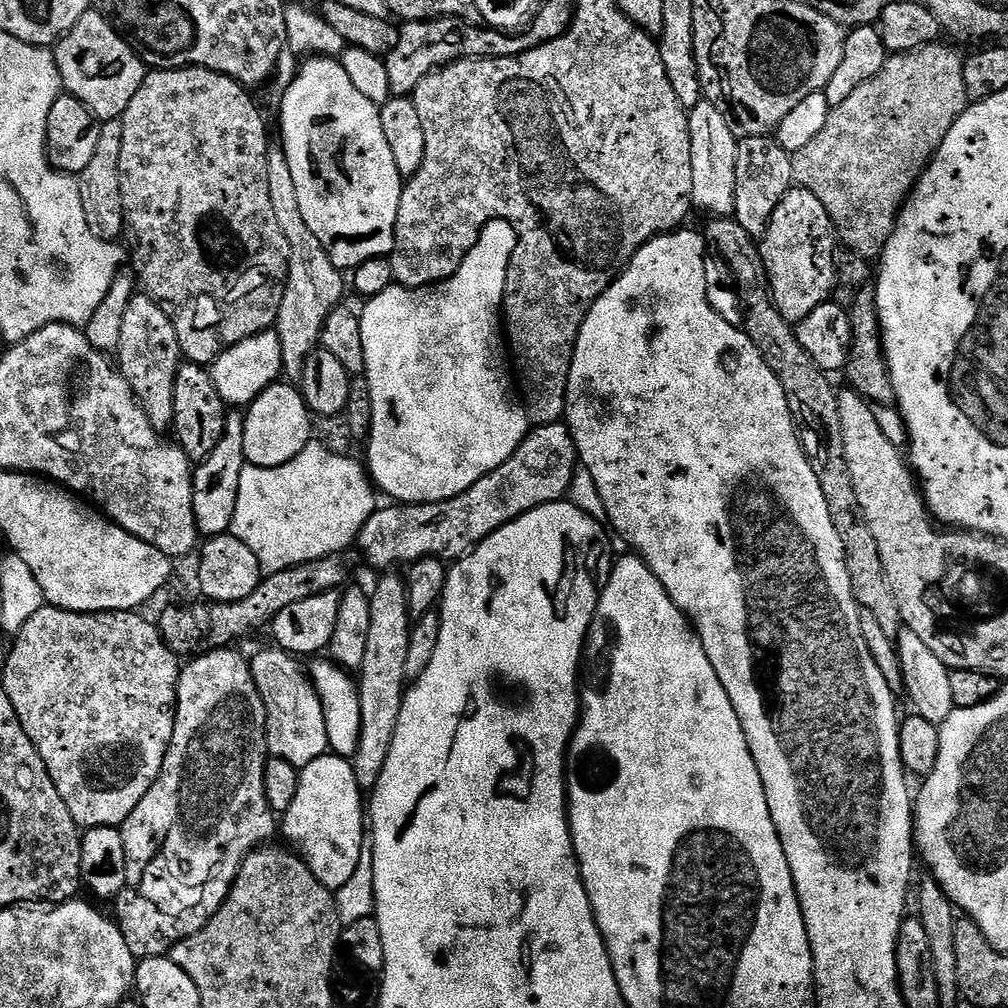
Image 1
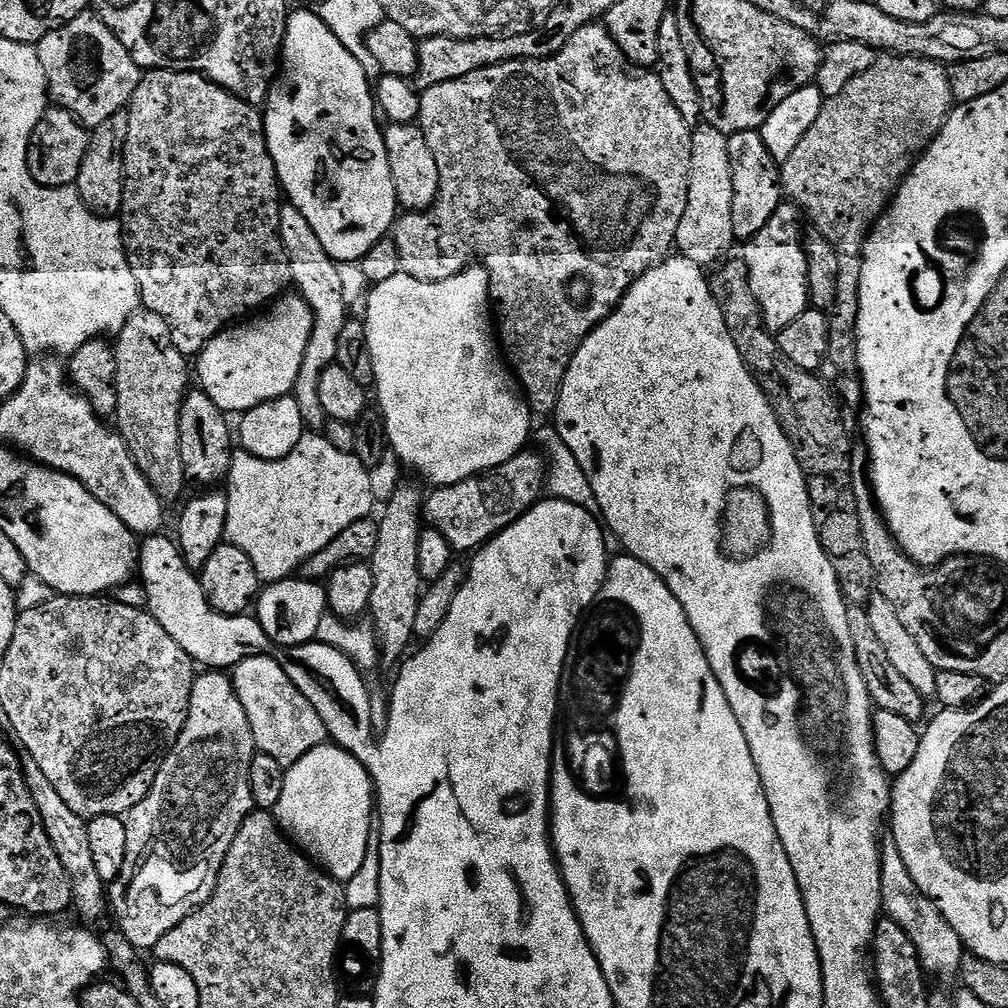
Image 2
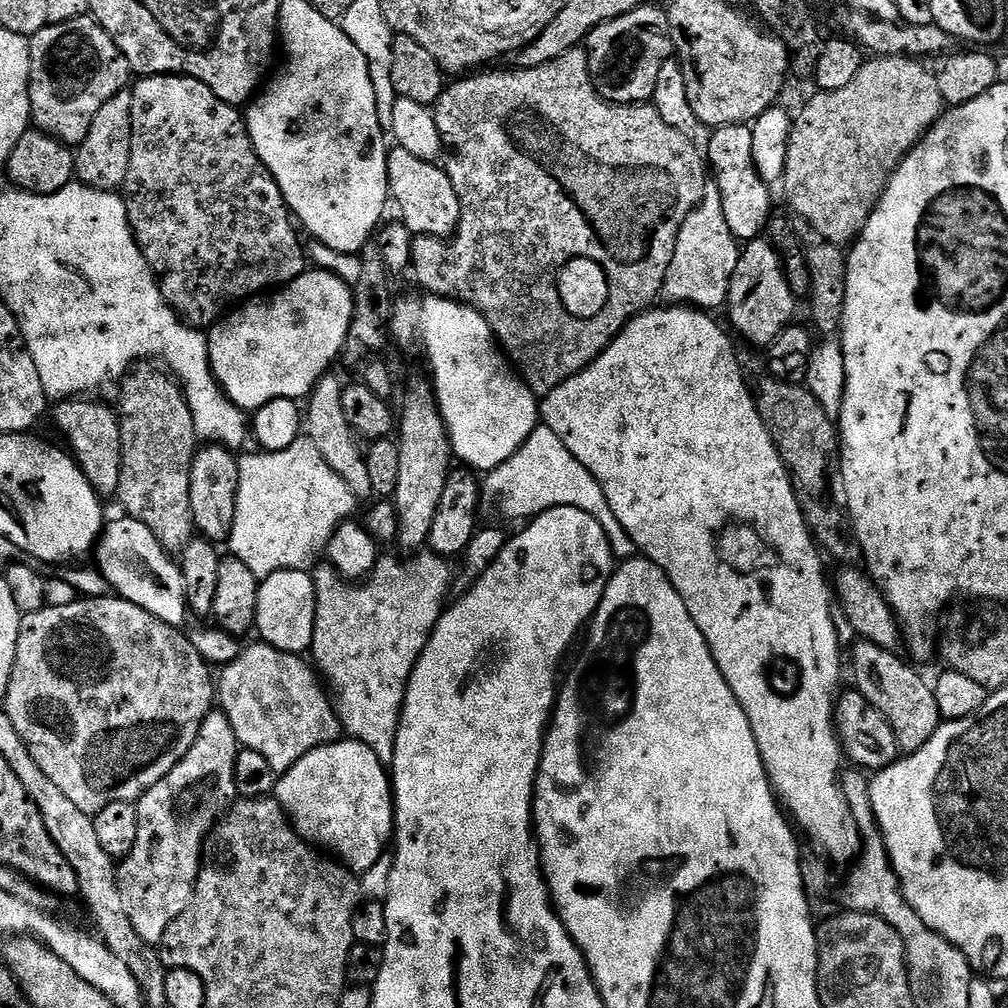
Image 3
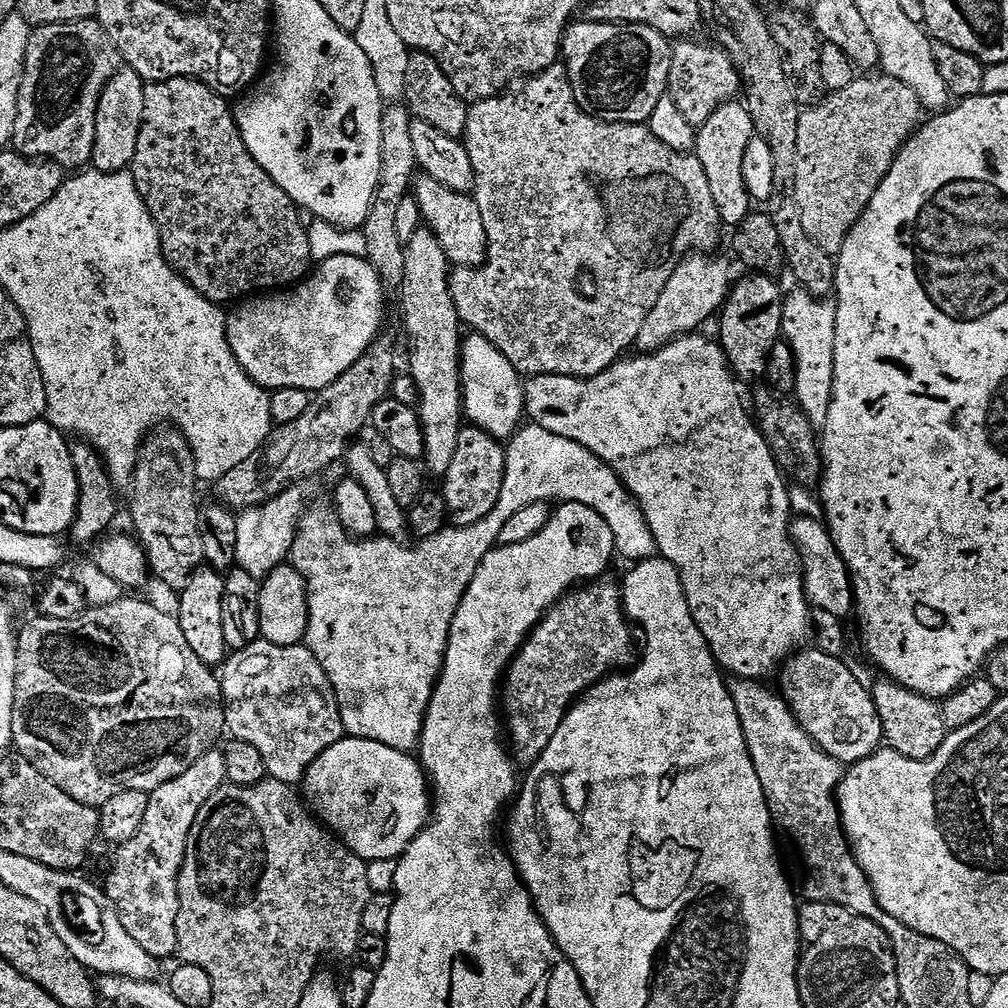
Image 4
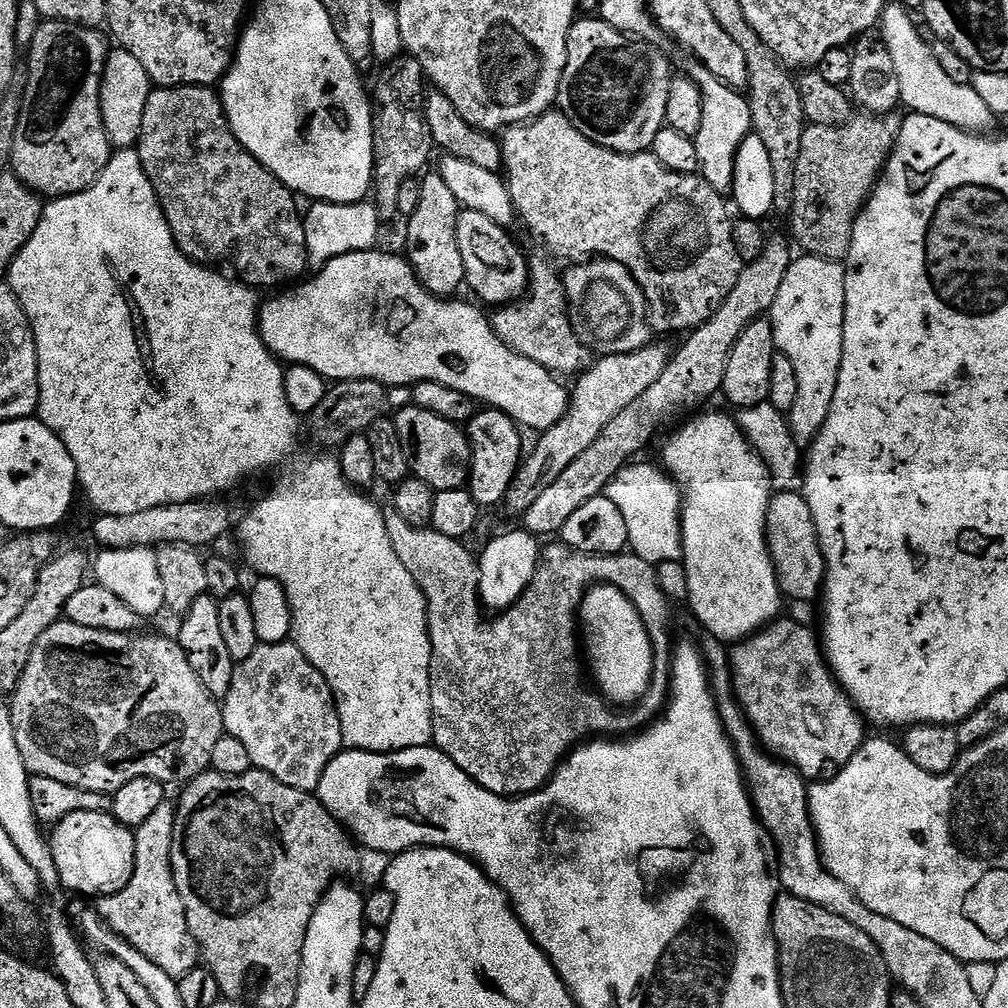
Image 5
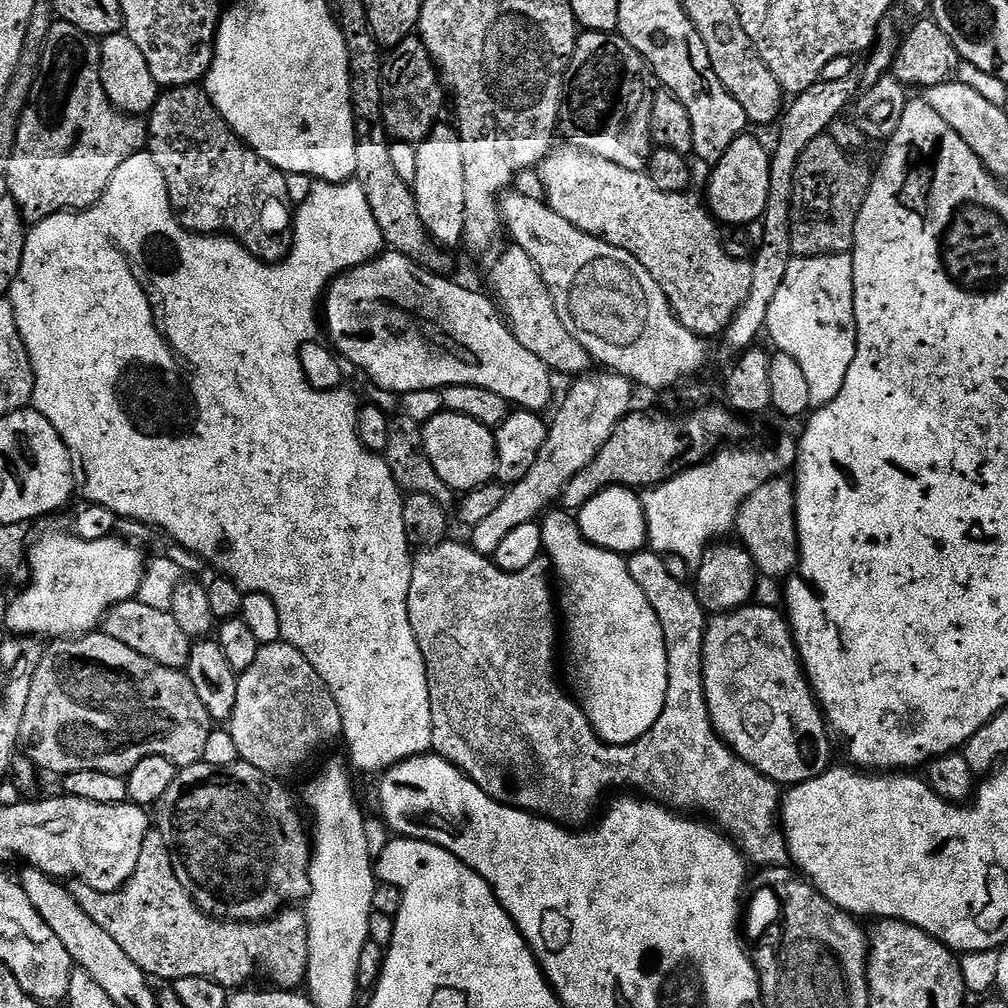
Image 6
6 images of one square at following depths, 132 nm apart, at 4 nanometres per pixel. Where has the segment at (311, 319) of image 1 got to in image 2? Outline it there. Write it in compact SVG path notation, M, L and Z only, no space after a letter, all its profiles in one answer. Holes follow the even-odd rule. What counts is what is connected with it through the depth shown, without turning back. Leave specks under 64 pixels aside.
M291 202L285 203L280 210L280 237L290 262L292 284L299 296L310 306L314 318L314 330L306 346L306 358L302 358L302 366L298 370L294 395L298 410L302 410L305 429L320 430L325 427L326 417L318 396L318 386L322 383L324 371L336 363L338 334L342 334L342 326L350 319L350 306L346 298L342 298L342 281L338 274L337 261L332 260L326 250L322 250L318 234L314 234L310 222L302 218L302 214Z

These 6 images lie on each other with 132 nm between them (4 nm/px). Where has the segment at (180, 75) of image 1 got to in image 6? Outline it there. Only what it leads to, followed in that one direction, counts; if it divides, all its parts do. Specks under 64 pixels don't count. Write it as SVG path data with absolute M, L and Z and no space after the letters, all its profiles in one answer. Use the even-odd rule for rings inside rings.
M187 84L161 91L146 123L146 150L154 162L158 162L162 178L166 178L172 208L186 231L198 232L202 236L227 234L247 252L268 264L278 264L288 257L288 251L292 249L290 233L294 228L294 204L288 201L289 177L266 162L262 154L254 151L232 129L203 87Z

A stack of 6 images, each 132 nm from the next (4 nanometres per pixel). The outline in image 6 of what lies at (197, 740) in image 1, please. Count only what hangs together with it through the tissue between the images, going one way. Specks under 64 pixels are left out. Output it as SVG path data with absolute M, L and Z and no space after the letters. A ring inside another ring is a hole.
M158 830L149 831L146 842L142 842L142 858L138 858L138 866L132 876L125 879L123 886L115 892L95 892L78 878L67 881L69 894L126 950L130 962L143 970L149 978L157 976L160 980L174 982L178 978L210 978L223 988L240 990L255 972L268 976L269 985L280 990L296 990L308 978L308 917L299 907L289 906L270 916L266 920L251 922L229 922L218 920L215 916L207 916L190 898L190 894L178 882L176 871L172 865L173 853Z

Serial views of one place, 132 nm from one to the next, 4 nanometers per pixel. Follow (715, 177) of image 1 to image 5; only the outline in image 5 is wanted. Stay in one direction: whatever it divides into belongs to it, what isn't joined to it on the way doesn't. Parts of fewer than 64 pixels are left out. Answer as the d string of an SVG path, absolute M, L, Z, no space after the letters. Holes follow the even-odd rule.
M653 342L637 352L627 352L617 356L600 356L586 372L579 373L575 381L576 389L570 392L566 414L554 426L539 433L536 449L527 457L526 463L516 474L515 485L506 497L506 508L517 514L523 514L538 498L548 484L556 478L576 458L581 456L602 434L606 426L626 409L634 399L641 397L666 370L673 357L673 349Z

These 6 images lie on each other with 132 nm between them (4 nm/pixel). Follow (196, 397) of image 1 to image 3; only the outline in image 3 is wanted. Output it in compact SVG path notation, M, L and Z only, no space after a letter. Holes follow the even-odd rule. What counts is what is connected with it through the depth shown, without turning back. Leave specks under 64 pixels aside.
M212 442L201 447L190 470L190 510L193 529L217 546L227 545L234 530L234 510L238 510L238 470L240 461L231 448Z

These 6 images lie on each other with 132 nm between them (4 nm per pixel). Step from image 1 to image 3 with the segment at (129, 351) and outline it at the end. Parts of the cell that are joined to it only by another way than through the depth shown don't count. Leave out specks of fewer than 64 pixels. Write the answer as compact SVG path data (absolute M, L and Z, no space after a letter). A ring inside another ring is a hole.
M136 366L122 381L124 393L118 403L120 429L122 430L122 466L118 501L127 515L154 530L154 538L162 542L167 552L183 553L194 538L192 511L190 510L190 470L192 459L198 451L198 437L194 414L179 383L163 367Z

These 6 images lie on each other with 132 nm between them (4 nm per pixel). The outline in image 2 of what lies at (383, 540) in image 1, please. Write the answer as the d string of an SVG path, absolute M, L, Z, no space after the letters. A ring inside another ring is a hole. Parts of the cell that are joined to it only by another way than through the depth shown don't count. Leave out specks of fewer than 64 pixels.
M522 451L502 462L502 466L481 472L479 476L471 476L457 484L433 487L422 504L423 519L450 542L453 553L475 553L502 529L509 528L515 520L526 515L545 495L546 460L539 451L536 452Z

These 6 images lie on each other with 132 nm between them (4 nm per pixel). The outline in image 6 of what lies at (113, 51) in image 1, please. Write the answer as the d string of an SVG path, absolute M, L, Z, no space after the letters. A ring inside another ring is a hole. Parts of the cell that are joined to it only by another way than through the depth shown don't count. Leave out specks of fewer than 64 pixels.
M57 19L46 38L38 78L18 126L14 158L10 158L10 170L6 177L7 195L19 206L25 221L33 225L59 212L92 208L100 201L102 194L106 194L110 178L114 178L118 166L122 166L122 162L126 162L126 158L135 152L145 151L147 142L147 123L143 119L119 112L110 98L106 98L106 90L102 90L97 37L87 36L78 30L78 26L70 26L70 22Z

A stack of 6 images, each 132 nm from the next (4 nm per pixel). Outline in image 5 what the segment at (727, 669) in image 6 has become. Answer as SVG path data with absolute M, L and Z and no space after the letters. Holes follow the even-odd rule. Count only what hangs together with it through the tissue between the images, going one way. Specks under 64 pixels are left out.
M777 618L754 636L741 640L731 649L732 689L748 724L756 731L756 739L777 760L796 769L805 781L819 782L838 773L863 746L866 721L844 687L836 681L824 655L822 640L796 620Z

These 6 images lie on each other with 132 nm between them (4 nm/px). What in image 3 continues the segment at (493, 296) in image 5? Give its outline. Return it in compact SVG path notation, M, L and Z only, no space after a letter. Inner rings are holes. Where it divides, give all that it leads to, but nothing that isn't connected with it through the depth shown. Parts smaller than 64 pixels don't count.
M398 146L393 147L388 154L388 190L394 204L400 207L399 219L412 231L413 237L455 237L460 226L460 199L454 190L454 182L450 182L447 171L439 163L414 158L410 150L402 150Z

